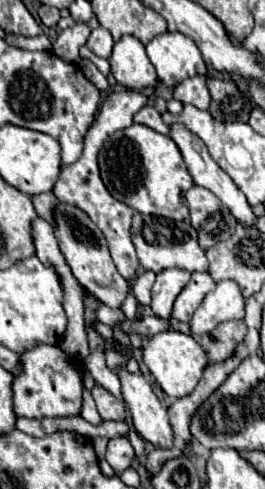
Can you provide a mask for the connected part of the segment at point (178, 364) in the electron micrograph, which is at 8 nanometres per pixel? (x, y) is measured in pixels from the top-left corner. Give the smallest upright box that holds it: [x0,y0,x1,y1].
[143,331,209,399]

